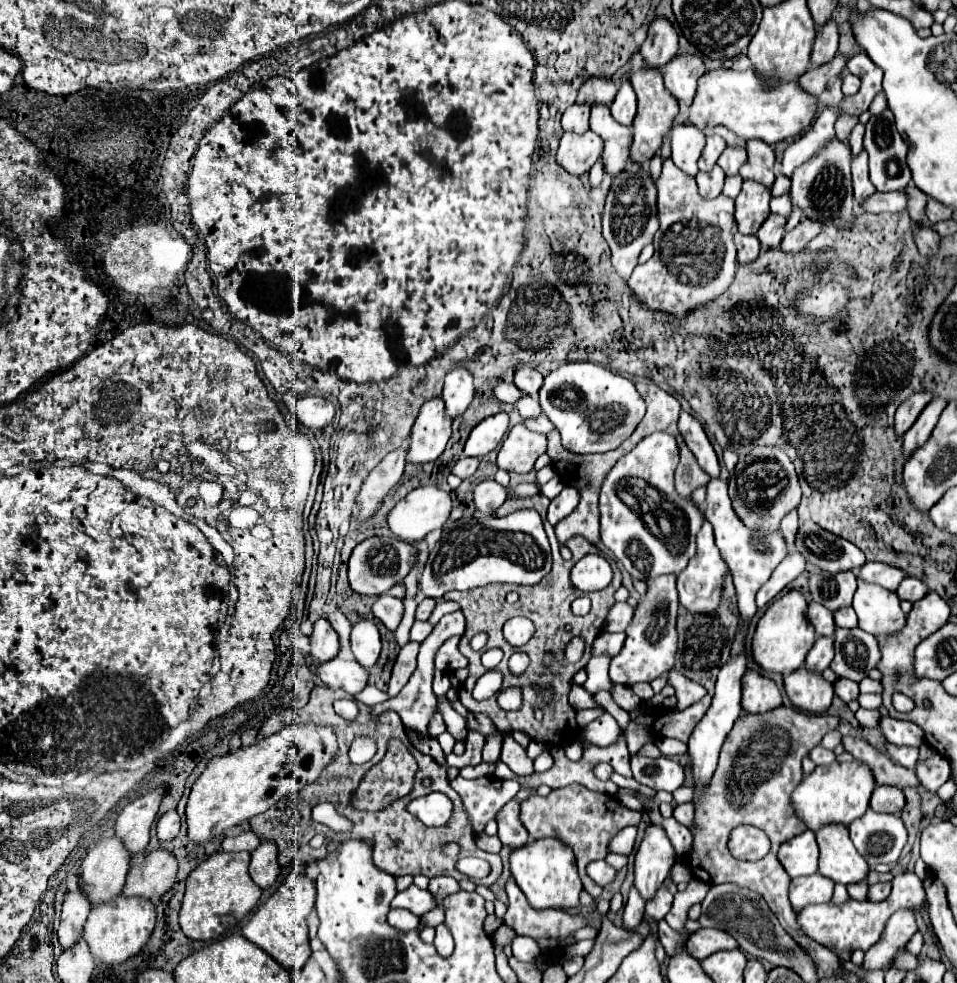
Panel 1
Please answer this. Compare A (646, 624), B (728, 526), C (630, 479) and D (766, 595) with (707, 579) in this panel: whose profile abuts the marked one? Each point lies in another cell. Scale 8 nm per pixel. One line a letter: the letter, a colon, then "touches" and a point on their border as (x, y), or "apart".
A: touches (677, 591)
B: touches (716, 545)
C: touches (695, 549)
D: apart

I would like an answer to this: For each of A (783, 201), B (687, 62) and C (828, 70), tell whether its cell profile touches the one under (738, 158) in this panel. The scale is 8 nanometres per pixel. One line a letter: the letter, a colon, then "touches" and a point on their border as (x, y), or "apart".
A: apart
B: apart
C: apart

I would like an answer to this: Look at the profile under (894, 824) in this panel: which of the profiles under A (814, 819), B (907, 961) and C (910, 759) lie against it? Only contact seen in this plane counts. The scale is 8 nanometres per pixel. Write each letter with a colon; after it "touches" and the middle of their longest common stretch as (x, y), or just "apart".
A: touches (859, 816)
B: apart
C: apart

